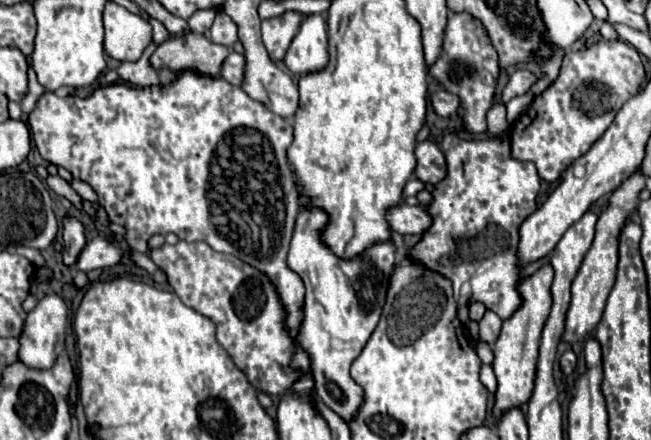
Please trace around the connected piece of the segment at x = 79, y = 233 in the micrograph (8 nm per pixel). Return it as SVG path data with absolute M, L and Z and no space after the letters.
M65 216L63 220L63 262L67 266L75 264L83 246L85 246L83 224L73 216Z

